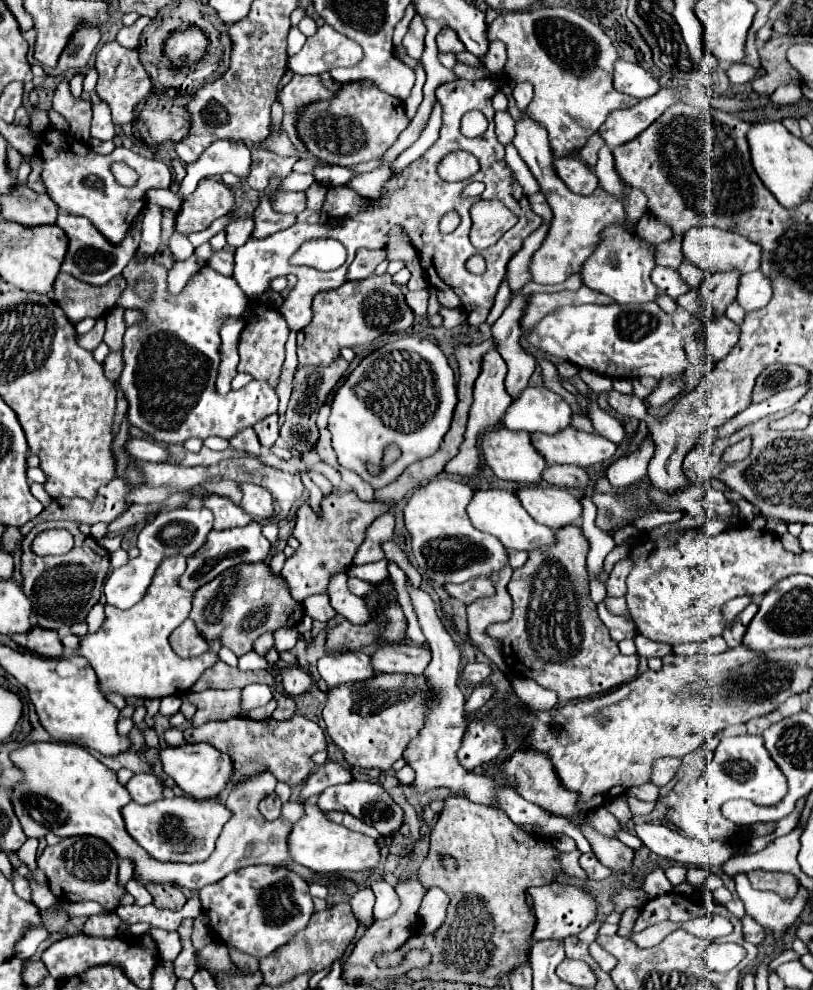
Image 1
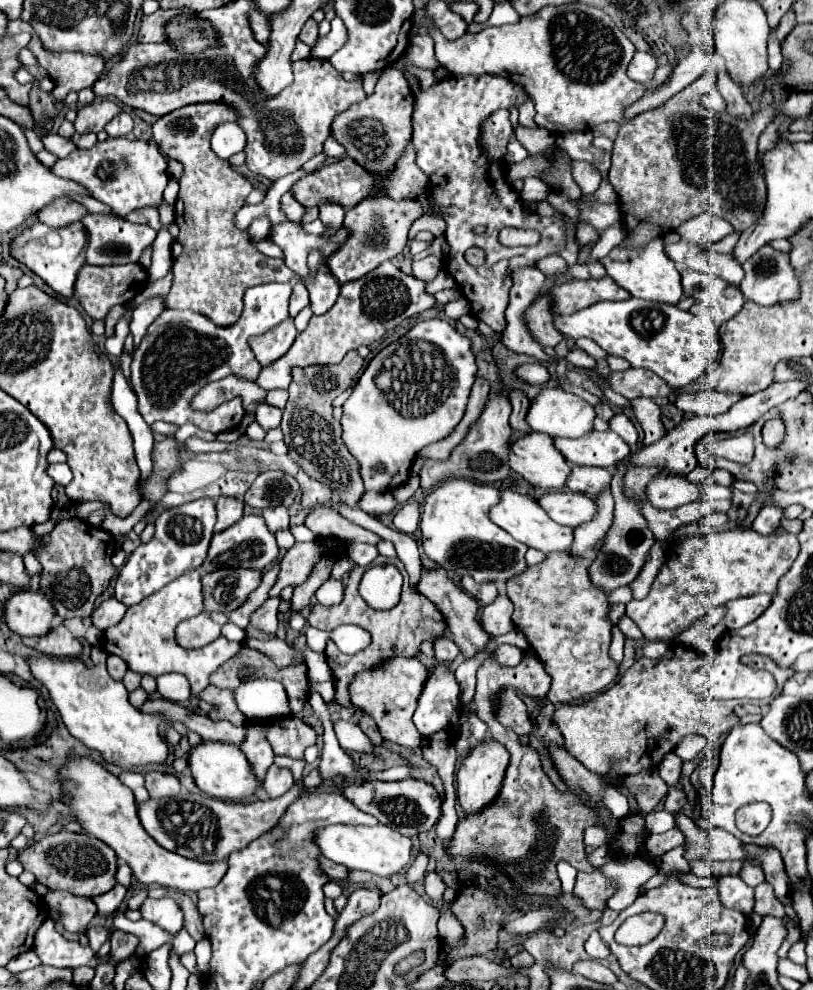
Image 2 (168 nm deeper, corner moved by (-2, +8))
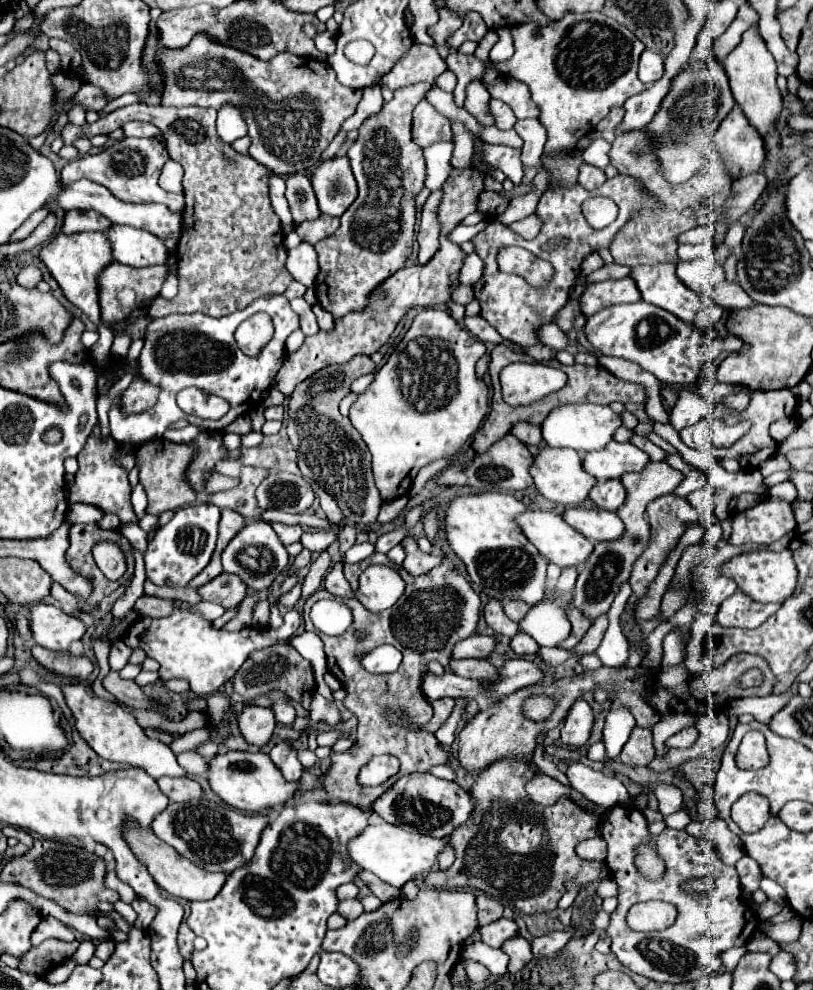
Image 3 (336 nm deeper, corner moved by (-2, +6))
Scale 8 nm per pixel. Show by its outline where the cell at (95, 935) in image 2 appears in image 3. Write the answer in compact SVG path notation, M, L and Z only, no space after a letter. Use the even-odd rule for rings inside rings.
M101 940L101 942L97 944L97 948L95 948L95 956L101 958L103 962L107 962L109 956L113 954L113 950L115 950L115 942L113 942L113 940Z

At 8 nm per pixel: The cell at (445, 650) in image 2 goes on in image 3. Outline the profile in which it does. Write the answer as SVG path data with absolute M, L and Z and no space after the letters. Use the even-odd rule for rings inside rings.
M473 634L461 642L455 644L451 652L451 660L463 660L463 658L487 658L495 648L493 636Z

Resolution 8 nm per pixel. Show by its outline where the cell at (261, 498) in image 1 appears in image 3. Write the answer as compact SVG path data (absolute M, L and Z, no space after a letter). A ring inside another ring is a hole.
M271 522L271 528L275 530L275 534L279 536L279 540L283 544L293 544L293 542L299 542L303 530L301 526L287 526L287 524L281 524L281 522Z

